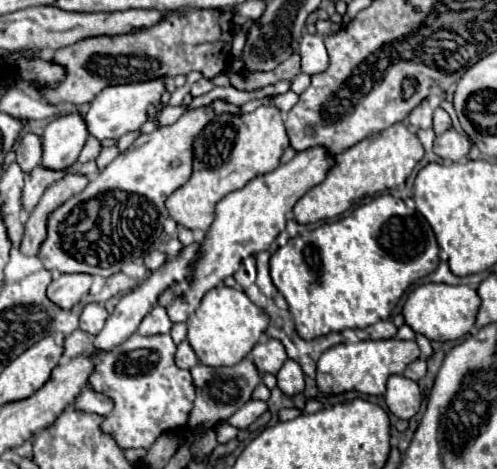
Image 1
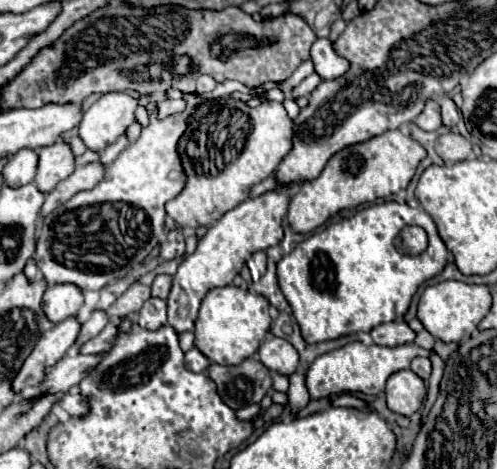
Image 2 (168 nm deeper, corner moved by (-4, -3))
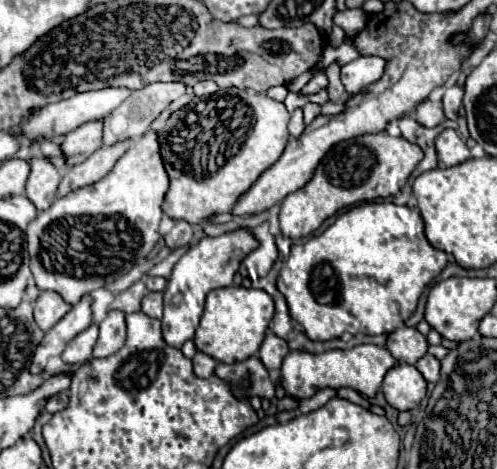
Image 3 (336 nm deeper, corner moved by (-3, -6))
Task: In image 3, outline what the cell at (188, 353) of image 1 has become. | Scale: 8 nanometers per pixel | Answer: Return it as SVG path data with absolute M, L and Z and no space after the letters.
M196 352L196 356L192 358L192 364L194 364L196 376L200 376L200 378L212 376L212 374L214 374L214 368L216 368L216 360L210 358L210 356L204 354L204 352Z

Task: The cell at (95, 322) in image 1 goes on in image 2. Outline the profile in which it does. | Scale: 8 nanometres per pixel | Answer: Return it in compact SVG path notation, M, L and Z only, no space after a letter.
M95 311L95 313L91 315L91 319L89 319L87 323L83 323L81 333L79 333L79 337L77 337L77 345L83 345L83 343L87 343L89 339L93 339L95 335L99 335L101 329L107 325L107 321L109 321L109 317L107 317L105 311Z

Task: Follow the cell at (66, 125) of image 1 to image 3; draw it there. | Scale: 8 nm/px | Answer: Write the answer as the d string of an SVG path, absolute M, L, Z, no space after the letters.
M36 158L30 162L30 166L32 172L26 182L26 196L34 202L38 210L46 210L56 198L56 190L62 180L62 174L52 166L48 158Z

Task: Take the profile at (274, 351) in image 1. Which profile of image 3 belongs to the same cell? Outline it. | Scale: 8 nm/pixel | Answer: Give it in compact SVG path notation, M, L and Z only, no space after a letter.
M268 332L262 346L260 346L260 350L258 350L258 358L262 360L262 364L268 370L278 370L288 352L290 352L288 344L282 338L278 338L276 334Z

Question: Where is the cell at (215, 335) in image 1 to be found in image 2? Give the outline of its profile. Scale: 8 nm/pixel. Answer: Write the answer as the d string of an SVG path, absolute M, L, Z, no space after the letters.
M235 285L211 289L201 301L199 317L195 321L195 347L209 357L211 363L239 365L245 357L253 357L269 333L271 305L263 295L249 293Z

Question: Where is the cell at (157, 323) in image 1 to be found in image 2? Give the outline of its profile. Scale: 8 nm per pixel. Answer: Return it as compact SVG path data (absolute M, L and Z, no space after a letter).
M149 297L137 317L137 323L143 329L159 329L161 325L167 323L167 303L157 297Z

